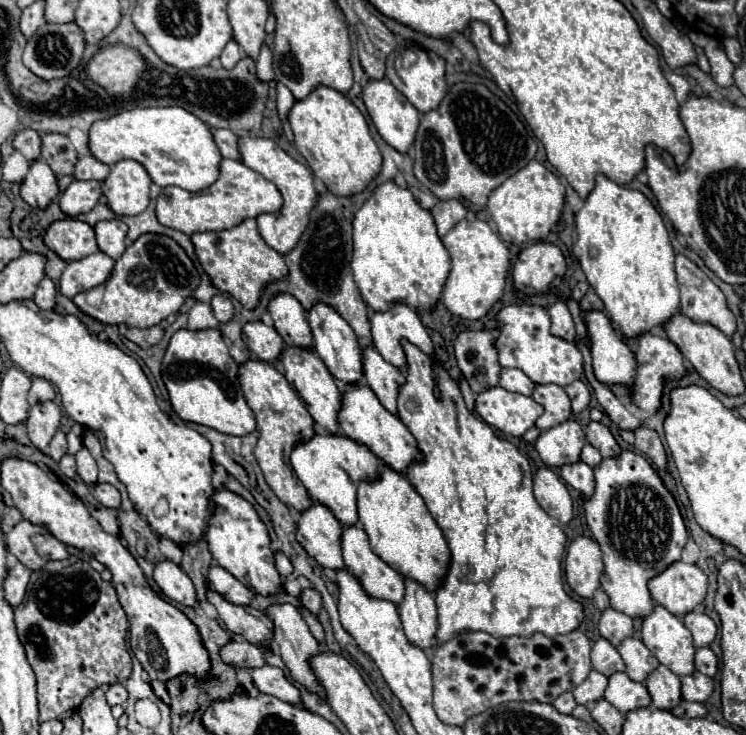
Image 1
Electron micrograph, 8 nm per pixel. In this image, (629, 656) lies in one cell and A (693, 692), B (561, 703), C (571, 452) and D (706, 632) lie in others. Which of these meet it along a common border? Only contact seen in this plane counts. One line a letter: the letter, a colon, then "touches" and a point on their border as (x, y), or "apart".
A: apart
B: apart
C: apart
D: apart

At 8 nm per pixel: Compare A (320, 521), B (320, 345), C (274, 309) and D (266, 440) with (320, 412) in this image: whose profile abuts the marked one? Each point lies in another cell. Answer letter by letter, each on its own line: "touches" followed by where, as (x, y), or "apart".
A: apart
B: touches (325, 365)
C: touches (297, 345)
D: touches (298, 394)

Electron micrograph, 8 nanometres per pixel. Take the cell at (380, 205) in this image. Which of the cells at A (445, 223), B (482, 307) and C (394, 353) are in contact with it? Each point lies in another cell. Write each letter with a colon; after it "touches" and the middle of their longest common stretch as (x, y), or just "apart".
A: touches (435, 224)
B: touches (450, 267)
C: touches (393, 305)

